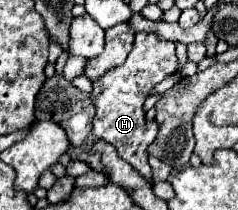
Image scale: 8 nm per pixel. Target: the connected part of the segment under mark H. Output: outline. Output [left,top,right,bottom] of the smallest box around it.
[66,32,178,182]

